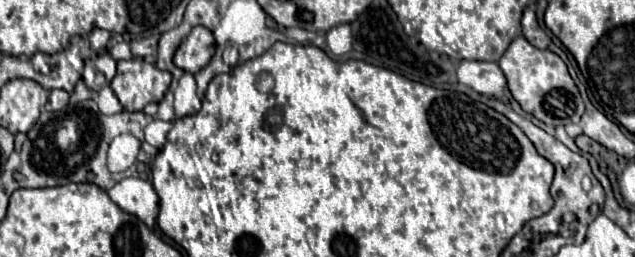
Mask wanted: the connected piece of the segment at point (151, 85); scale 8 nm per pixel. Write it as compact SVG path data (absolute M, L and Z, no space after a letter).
M143 58L119 60L117 76L111 80L115 96L129 112L139 112L149 102L161 102L169 84L171 74L145 62Z

